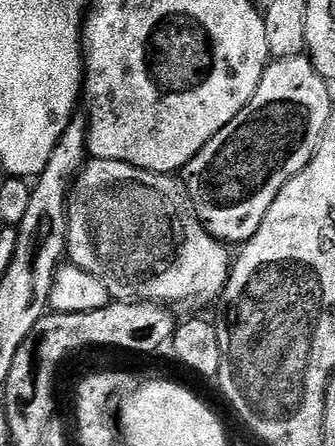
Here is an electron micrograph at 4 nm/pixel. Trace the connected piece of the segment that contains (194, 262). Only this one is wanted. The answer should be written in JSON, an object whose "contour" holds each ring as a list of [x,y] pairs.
{"contour":[[[92,158],[85,161],[84,167],[80,169],[80,175],[75,182],[71,183],[68,191],[68,252],[67,257],[71,265],[78,267],[82,271],[94,276],[95,280],[100,280],[105,285],[106,292],[112,300],[117,302],[154,302],[165,308],[175,307],[175,302],[212,302],[219,299],[224,290],[224,285],[228,282],[228,271],[230,269],[229,247],[223,242],[219,242],[210,231],[208,231],[200,219],[196,217],[196,212],[192,208],[192,203],[188,197],[187,190],[175,177],[166,174],[151,174],[148,170],[139,170],[125,162],[118,160],[98,160]]]}

